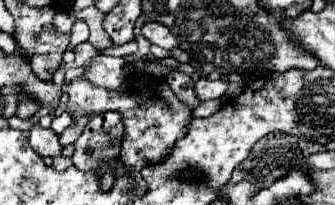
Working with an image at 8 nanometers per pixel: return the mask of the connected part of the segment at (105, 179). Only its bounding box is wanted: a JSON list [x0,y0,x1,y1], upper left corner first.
[73,113,123,189]

